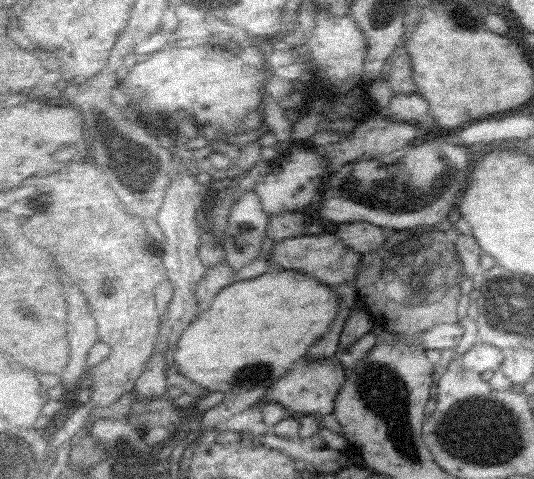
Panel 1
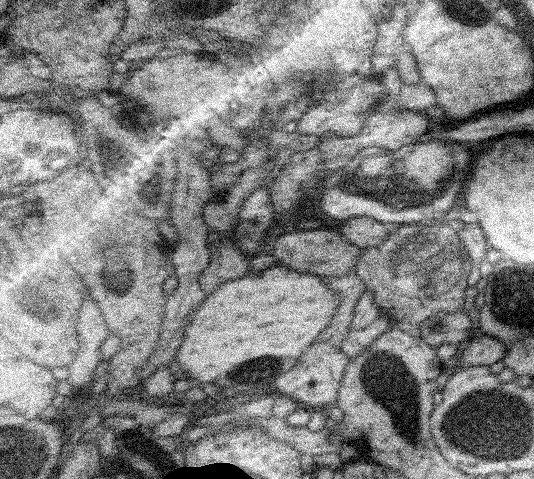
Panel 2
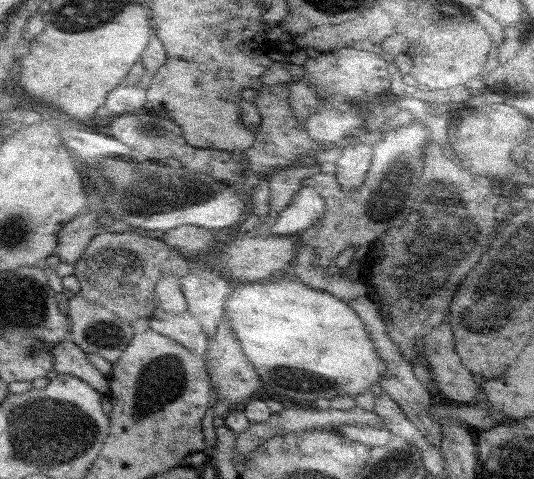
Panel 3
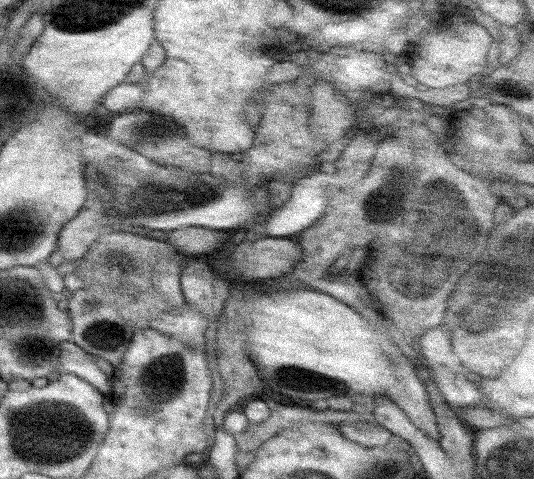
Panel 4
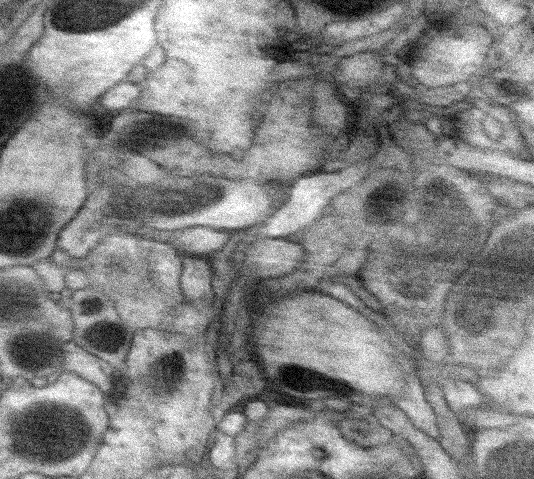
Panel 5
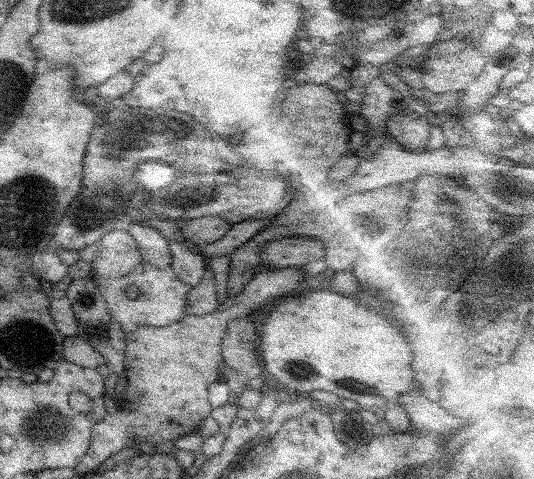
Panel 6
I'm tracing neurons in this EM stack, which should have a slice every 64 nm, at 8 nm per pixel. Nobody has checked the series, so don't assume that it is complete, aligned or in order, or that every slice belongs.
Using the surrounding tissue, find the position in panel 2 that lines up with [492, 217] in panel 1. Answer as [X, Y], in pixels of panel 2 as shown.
[500, 211]

